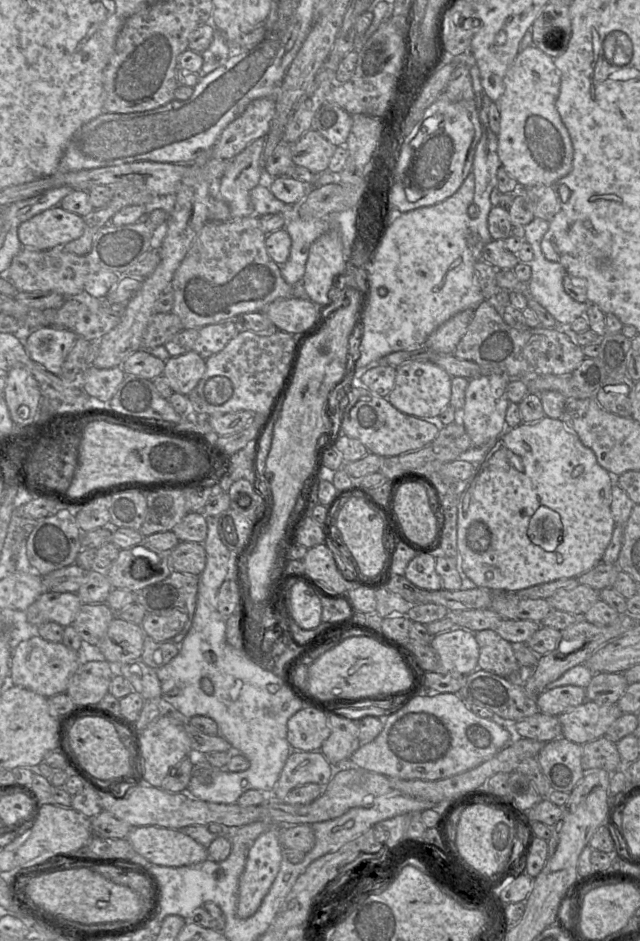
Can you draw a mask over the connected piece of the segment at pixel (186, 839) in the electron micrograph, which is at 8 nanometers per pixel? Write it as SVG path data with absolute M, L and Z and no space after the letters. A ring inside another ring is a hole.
M138 826L125 839L148 862L159 866L191 866L208 859L207 848L179 830Z

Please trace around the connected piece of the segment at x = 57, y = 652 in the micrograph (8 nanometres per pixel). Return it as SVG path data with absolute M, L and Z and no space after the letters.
M39 635L33 636L29 640L13 645L10 660L11 683L51 698L66 692L70 678L80 665L81 658L77 651L66 647L62 642L49 642Z

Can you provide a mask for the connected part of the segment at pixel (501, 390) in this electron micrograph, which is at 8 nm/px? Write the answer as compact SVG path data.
M502 374L482 375L469 379L465 392L465 405L459 414L459 420L469 435L472 447L480 447L500 437L506 426L506 411L509 406L506 388L511 378Z

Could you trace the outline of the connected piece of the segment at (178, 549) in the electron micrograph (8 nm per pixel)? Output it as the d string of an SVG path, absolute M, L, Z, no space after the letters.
M179 542L170 552L173 571L200 575L206 565L206 551L202 543Z

